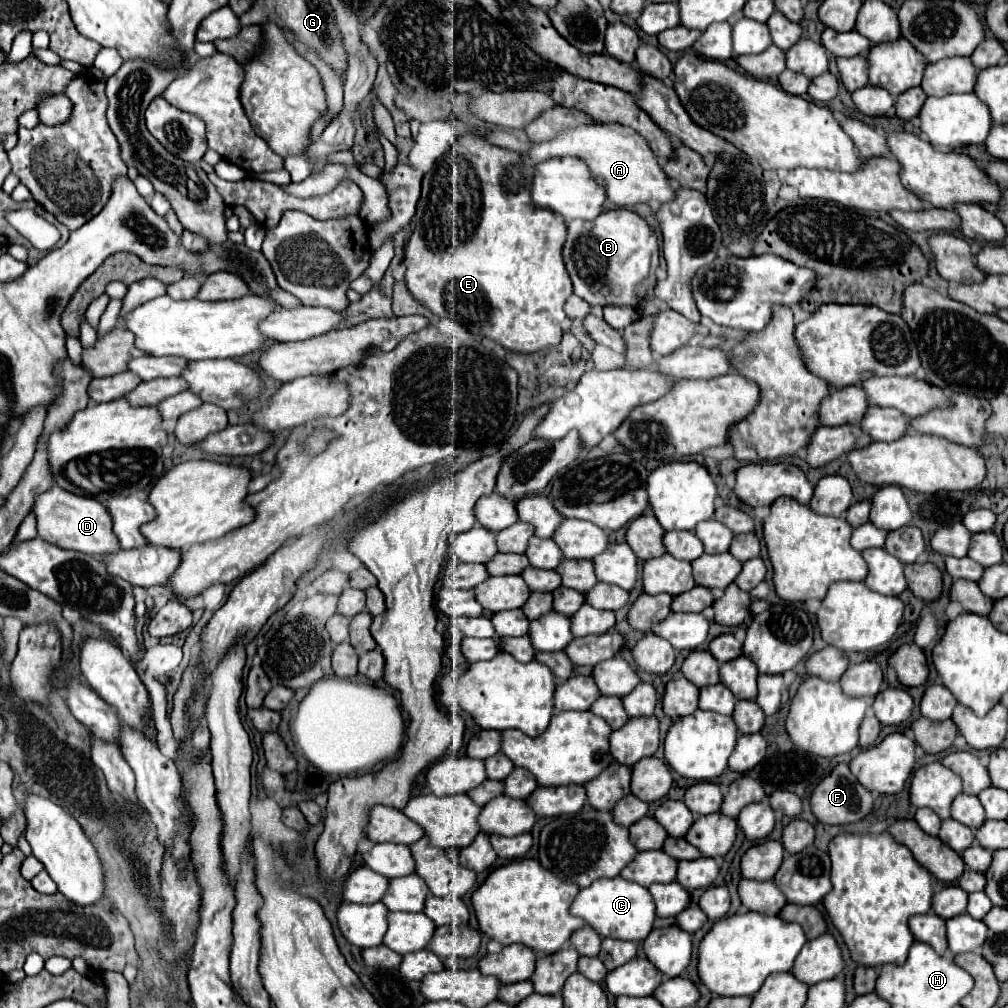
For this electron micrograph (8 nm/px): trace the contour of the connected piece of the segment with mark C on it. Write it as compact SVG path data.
M622 876L596 880L588 888L582 888L576 900L572 902L570 912L574 916L584 918L604 938L612 936L618 940L632 940L632 942L644 942L650 930L654 928L654 920L656 920L656 904L648 888L630 882Z

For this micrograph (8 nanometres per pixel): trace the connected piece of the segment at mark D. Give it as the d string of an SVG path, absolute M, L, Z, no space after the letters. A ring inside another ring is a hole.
M52 486L36 496L32 514L36 516L38 522L38 538L58 548L78 550L92 556L104 556L108 552L120 550L120 544L116 544L116 536L112 536L112 520L108 520L104 504L100 504L94 498L76 496L58 486Z

